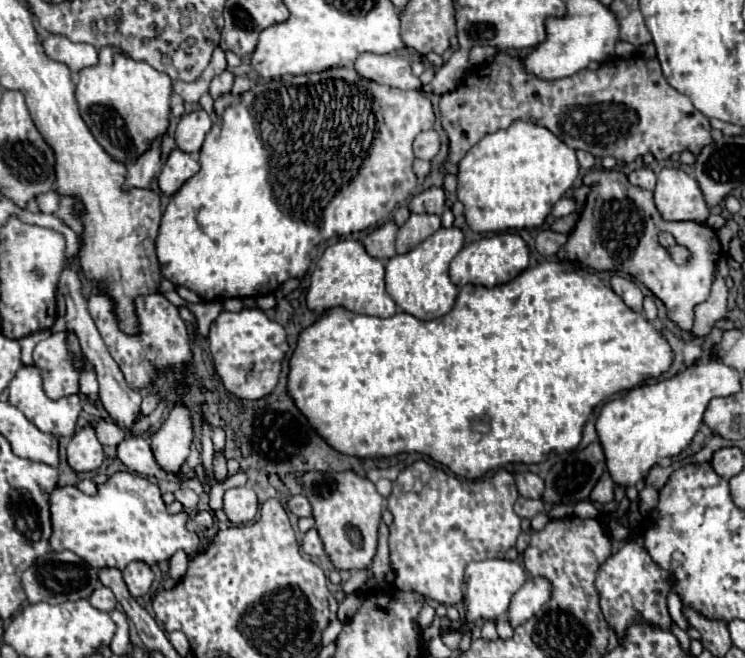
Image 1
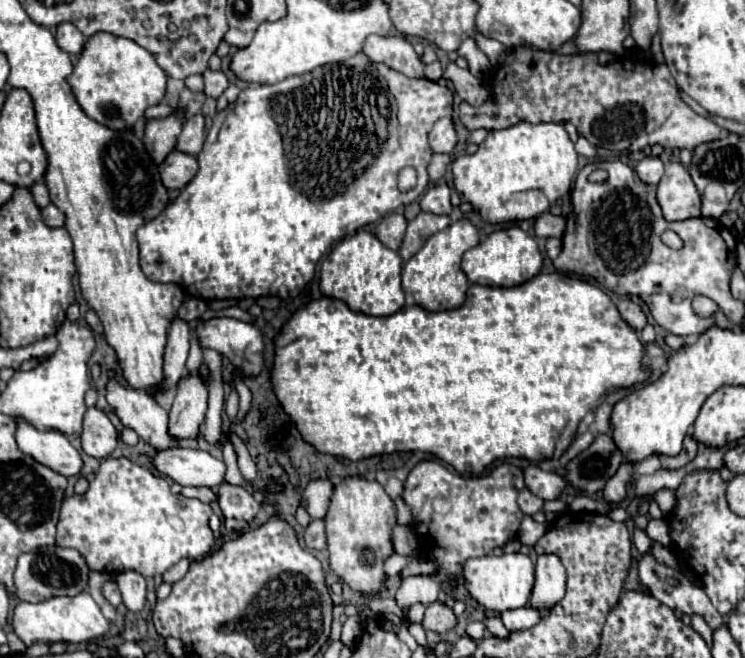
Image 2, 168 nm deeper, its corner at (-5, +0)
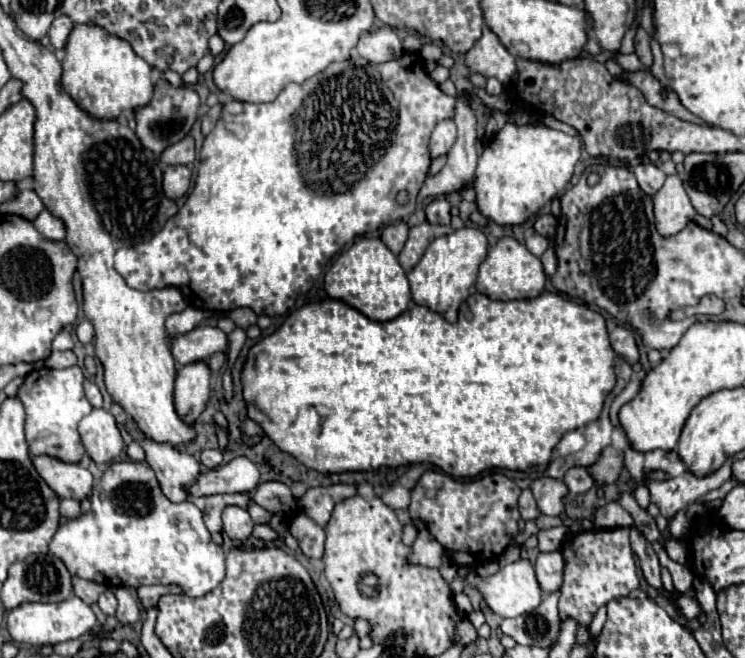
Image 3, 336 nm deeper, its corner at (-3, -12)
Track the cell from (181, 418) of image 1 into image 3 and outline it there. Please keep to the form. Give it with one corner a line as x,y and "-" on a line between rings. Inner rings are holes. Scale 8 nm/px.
207,362
185,364
175,380
175,408
185,422
195,422
211,396
211,370

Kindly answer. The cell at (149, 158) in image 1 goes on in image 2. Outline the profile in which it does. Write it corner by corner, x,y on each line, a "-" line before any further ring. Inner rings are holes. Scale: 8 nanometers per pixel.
171,114
163,120
147,120
143,144
155,164
161,164
165,156
175,150
181,132
181,114

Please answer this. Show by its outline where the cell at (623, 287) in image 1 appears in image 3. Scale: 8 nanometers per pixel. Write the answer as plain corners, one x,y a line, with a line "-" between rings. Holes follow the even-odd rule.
617,326
613,332
609,332
609,342
611,348
617,352
617,356
625,358
627,364
635,364
639,360
639,352
637,352
637,344
633,338
633,332
625,326

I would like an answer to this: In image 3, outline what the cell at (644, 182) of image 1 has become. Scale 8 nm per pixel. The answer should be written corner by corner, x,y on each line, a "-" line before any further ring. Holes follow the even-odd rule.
639,164
635,168
635,176
637,176
641,190
649,196
653,196
665,182
665,172
661,168
657,168
655,164

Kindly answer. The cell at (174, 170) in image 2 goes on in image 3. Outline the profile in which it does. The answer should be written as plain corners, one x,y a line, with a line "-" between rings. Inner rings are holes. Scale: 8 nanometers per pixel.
167,166
163,174
163,192
171,200
179,200
191,186
191,170
187,166

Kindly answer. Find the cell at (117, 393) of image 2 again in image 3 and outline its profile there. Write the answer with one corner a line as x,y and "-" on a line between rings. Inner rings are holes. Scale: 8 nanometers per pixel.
133,420
127,424
127,430
143,446
147,454
145,462
155,470
165,496
173,502
185,502
189,498
189,488
199,478
199,462
191,454
175,450
169,444
157,444
153,440
147,440

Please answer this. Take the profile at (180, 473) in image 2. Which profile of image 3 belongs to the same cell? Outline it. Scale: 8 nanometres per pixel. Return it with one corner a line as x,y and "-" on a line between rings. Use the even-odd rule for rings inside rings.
239,456
225,466
201,474
197,484
193,484
189,492
191,496
235,494
235,492
251,492
257,484
259,484
257,466
249,458

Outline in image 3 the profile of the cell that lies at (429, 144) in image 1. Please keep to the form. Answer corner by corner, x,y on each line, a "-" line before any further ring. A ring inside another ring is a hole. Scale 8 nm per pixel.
441,120
433,134
431,134
431,144
429,144
429,150
431,150
431,156
437,158
441,154
447,154
449,148
453,146
453,140
457,140
457,128
455,128
455,122
453,120

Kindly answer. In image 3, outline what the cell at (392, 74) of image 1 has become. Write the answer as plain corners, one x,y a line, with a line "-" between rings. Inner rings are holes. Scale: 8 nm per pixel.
381,26
381,28
373,28
373,30
361,34
357,52
365,60
379,64
379,62
389,60
389,56
401,56
403,46
401,46
401,40
399,40
395,28

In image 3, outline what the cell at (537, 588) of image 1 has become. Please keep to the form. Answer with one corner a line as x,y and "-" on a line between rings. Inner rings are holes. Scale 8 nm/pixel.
561,550
539,554
539,558
535,562
535,572
537,572
537,580
545,594
561,588
563,568
565,568
565,558
563,558

